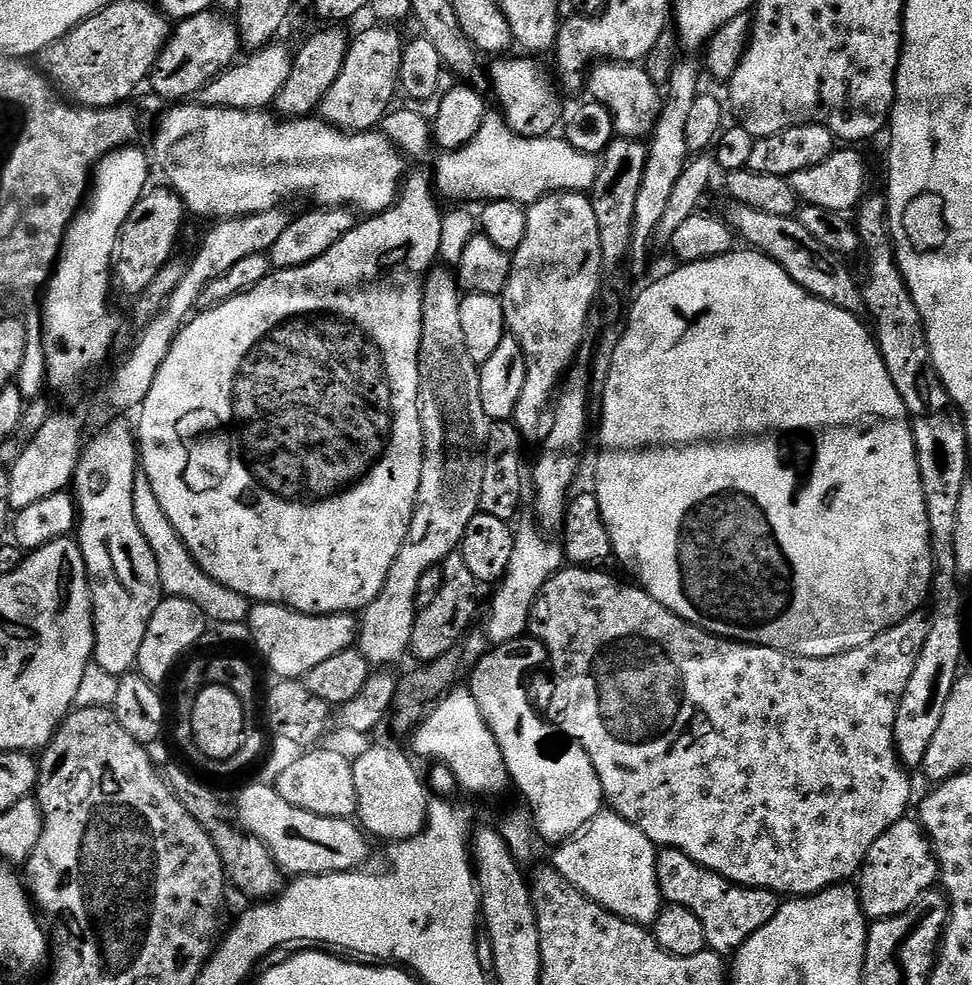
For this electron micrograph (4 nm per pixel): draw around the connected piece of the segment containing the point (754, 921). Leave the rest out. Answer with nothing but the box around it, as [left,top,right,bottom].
[658,850,778,954]

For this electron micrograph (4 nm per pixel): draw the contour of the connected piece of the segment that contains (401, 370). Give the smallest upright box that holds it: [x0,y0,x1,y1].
[138,176,444,618]

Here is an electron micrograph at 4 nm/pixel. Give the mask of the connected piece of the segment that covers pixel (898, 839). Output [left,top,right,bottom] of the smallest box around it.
[858,819,938,922]

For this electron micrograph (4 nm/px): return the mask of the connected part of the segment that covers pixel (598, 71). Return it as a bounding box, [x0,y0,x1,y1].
[586,62,662,138]

